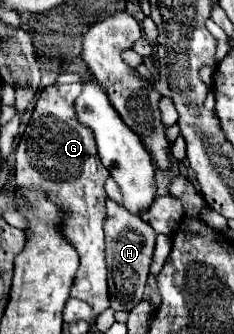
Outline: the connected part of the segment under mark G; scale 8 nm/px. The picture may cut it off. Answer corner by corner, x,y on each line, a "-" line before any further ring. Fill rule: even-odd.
72,83
72,85
48,85
40,91
40,95
36,97
34,103
34,111
30,117
30,123
26,125
20,143
16,147
16,185
28,185
28,187
44,187
44,191
48,191
48,195
52,195
52,199
56,199
56,203
64,209
66,213
66,221
62,225
62,233
64,237
76,247
78,255
80,255
80,267
76,271
74,277
74,285
70,289
70,297
82,299
86,301
92,309
94,315
98,317
104,309
110,307
110,299
108,299
108,285
106,285
106,277
108,277
108,269
104,263
104,219
106,219
106,191
104,191
104,181
108,179
108,169
100,163
98,151
96,151
96,141
94,135
88,127
84,127
82,123
78,123
76,119
76,109
74,109
74,101
80,95
82,85
80,83

